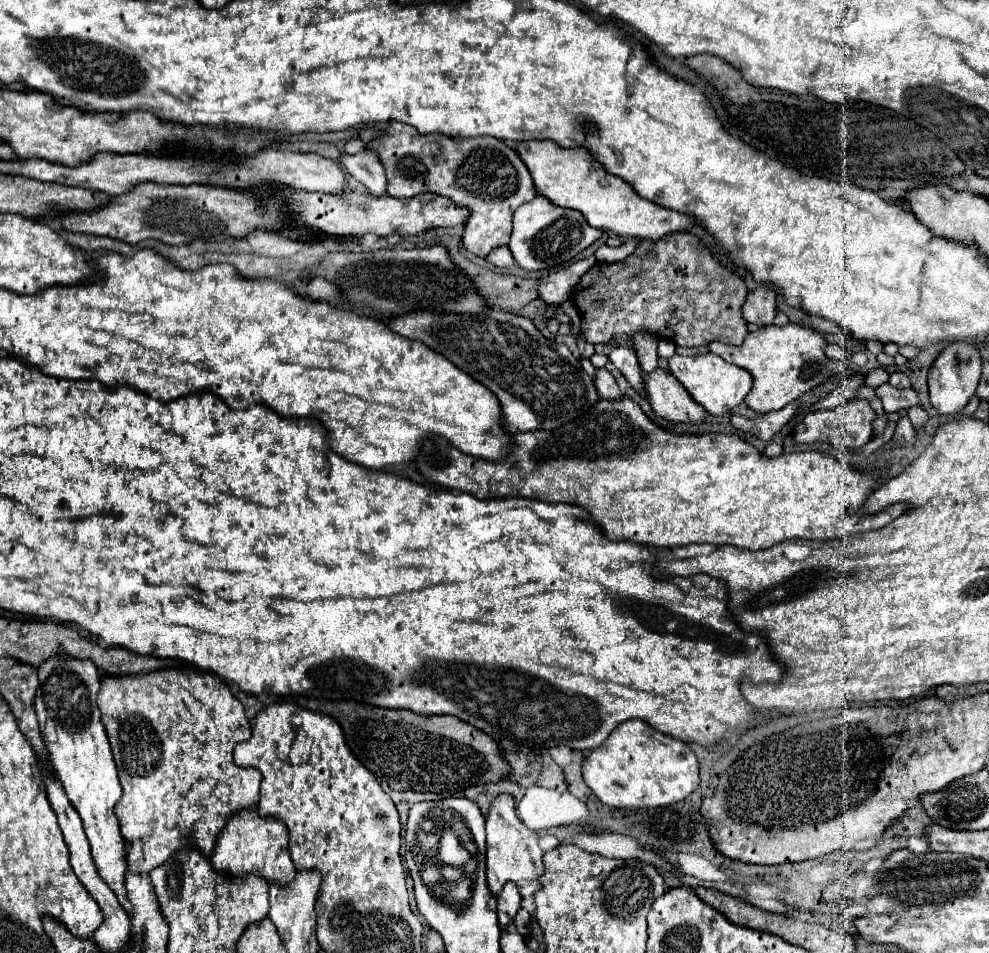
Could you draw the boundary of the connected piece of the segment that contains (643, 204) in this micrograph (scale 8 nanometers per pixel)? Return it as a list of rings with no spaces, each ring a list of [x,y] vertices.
[[[527,140],[519,142],[515,150],[535,178],[533,182],[537,192],[557,206],[579,210],[593,228],[613,232],[621,238],[625,236],[653,242],[671,232],[683,232],[697,224],[697,218],[693,214],[663,208],[639,196],[629,182],[601,168],[603,164],[597,162],[587,148],[561,148],[553,140]]]

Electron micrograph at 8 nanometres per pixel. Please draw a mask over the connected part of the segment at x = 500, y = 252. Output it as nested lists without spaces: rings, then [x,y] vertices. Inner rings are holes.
[[[499,246],[499,248],[491,250],[489,256],[487,256],[487,260],[489,260],[493,266],[497,266],[497,268],[511,268],[511,266],[515,264],[513,254],[511,254],[511,250],[509,250],[507,246]]]

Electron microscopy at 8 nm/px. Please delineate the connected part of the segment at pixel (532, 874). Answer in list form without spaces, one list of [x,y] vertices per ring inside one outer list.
[[[499,794],[487,812],[487,884],[493,894],[499,894],[505,882],[515,882],[521,896],[533,896],[539,890],[539,878],[543,876],[543,850],[539,848],[539,836],[525,828],[515,814],[515,800],[511,794]]]

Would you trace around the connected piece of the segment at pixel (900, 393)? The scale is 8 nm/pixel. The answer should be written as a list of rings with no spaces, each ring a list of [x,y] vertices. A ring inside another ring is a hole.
[[[881,384],[881,386],[875,388],[875,394],[881,400],[885,412],[897,412],[901,408],[909,410],[911,406],[919,404],[917,402],[917,394],[911,388],[899,390],[899,388],[893,388],[891,384]]]

